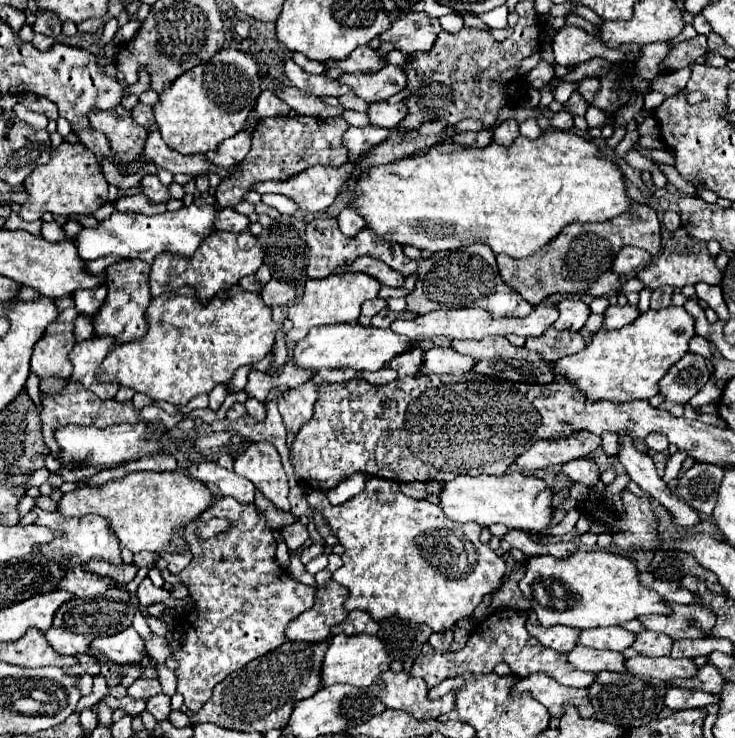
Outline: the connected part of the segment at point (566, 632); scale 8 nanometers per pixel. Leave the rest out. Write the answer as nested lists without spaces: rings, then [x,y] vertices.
[[[532,616],[526,624],[528,632],[538,638],[544,646],[552,648],[552,650],[558,650],[558,652],[570,652],[576,644],[578,644],[578,636],[580,636],[580,630],[576,628],[564,628],[564,626],[542,626],[536,616]]]

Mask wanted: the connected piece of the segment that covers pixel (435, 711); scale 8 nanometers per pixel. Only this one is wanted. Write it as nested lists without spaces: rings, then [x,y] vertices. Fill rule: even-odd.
[[[384,672],[384,686],[376,686],[376,696],[386,704],[386,708],[398,708],[414,718],[438,718],[454,706],[454,694],[448,692],[438,700],[428,700],[426,682],[406,672]]]

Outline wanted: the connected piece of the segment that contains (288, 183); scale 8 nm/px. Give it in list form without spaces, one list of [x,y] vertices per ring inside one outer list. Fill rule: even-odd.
[[[348,160],[342,168],[324,168],[324,166],[312,166],[292,178],[286,180],[268,180],[252,186],[258,194],[282,194],[298,204],[298,210],[304,212],[322,212],[328,208],[340,188],[346,184],[352,172],[352,160]]]

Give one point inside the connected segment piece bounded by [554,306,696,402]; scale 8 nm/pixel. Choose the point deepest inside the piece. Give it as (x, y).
(623, 365)

